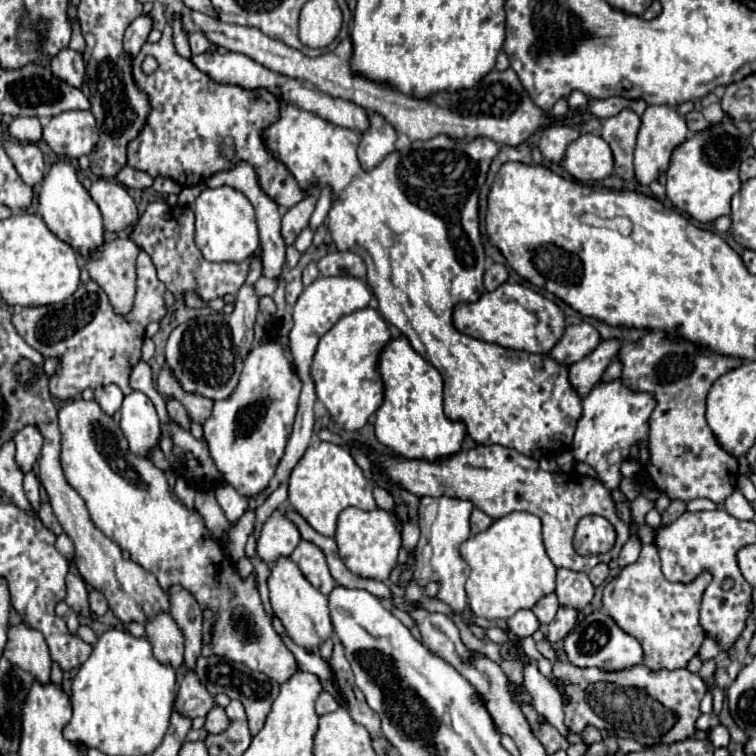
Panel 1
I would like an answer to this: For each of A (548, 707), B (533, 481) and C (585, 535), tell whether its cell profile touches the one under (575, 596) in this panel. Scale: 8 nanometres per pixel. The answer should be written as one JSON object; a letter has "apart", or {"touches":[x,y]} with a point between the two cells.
{"A":"apart","B":{"touches":[571,570]},"C":"apart"}

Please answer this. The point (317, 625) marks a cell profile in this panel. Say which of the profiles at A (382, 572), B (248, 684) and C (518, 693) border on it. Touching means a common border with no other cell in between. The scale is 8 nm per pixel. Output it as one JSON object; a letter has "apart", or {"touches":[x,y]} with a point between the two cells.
{"A":"apart","B":"apart","C":"apart"}

